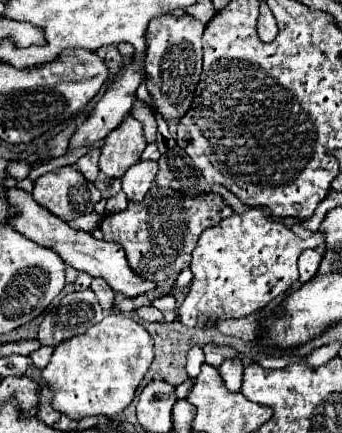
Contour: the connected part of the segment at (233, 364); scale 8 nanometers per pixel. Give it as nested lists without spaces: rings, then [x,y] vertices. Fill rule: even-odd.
[[[225,359],[219,367],[219,373],[229,391],[239,391],[243,381],[243,363],[241,359]]]

